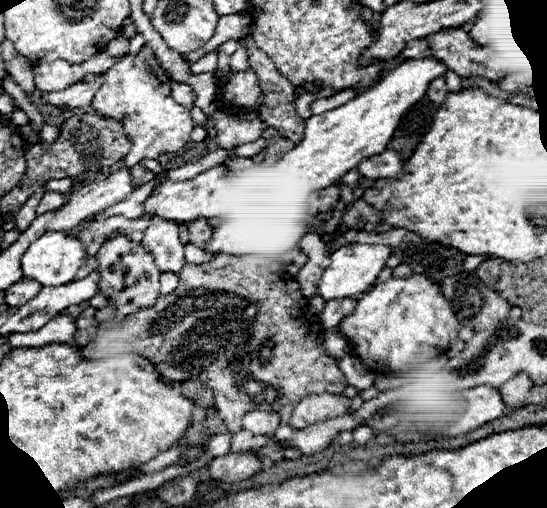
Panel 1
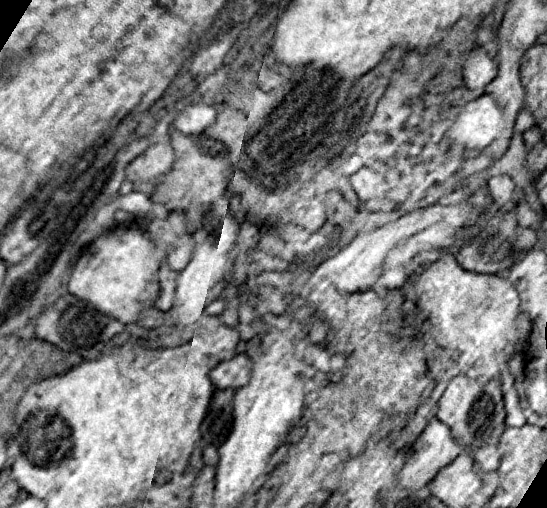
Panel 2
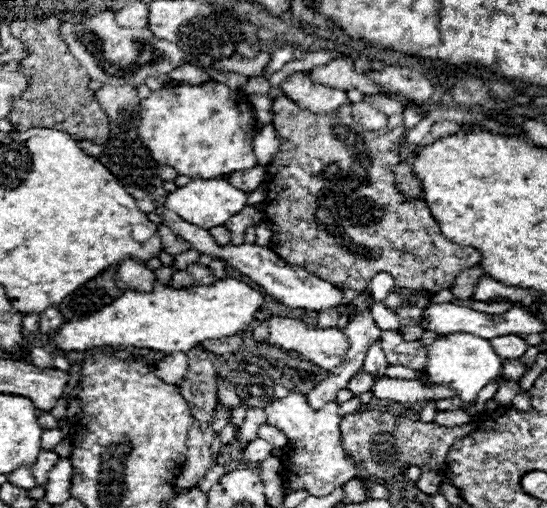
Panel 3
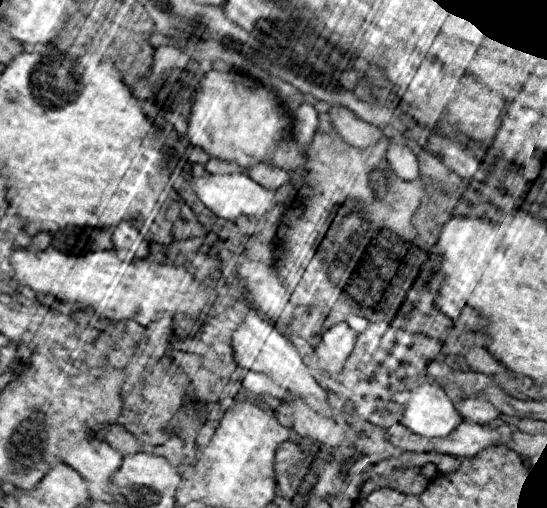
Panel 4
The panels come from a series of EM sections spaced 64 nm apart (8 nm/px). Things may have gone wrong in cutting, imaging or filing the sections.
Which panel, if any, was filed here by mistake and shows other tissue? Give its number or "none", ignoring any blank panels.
none

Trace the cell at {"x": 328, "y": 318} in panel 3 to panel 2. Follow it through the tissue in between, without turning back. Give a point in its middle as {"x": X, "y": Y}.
{"x": 339, "y": 212}

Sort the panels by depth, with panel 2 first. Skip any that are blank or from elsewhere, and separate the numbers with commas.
2, 4, 1, 3

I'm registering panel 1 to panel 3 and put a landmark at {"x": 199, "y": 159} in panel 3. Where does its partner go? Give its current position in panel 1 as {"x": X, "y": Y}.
{"x": 385, "y": 300}

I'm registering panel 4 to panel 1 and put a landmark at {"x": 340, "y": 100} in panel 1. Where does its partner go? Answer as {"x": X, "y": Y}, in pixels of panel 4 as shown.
{"x": 108, "y": 312}

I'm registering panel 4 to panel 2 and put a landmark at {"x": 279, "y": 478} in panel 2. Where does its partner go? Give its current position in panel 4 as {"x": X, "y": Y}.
{"x": 34, "y": 311}

